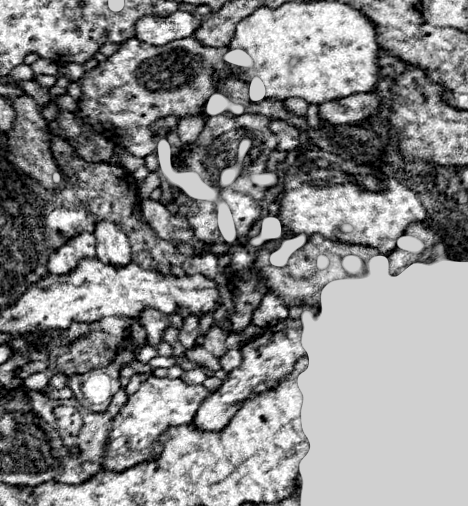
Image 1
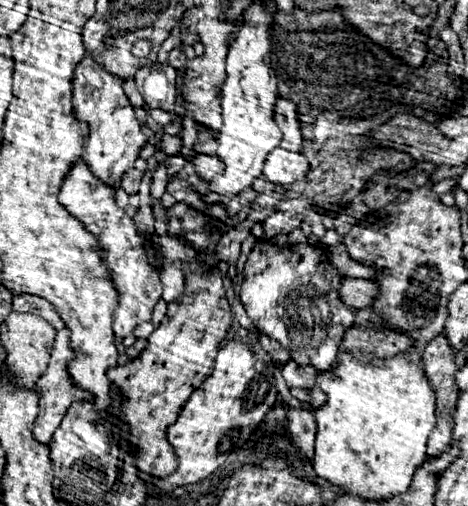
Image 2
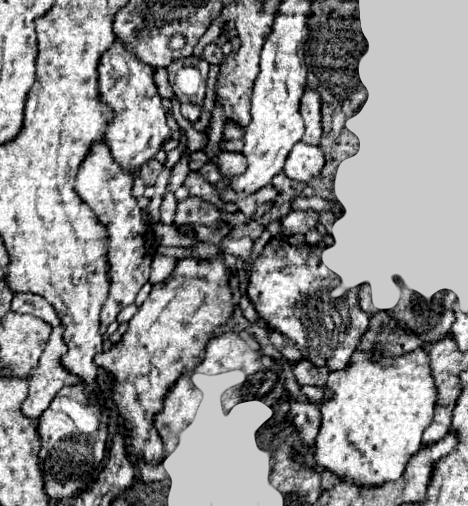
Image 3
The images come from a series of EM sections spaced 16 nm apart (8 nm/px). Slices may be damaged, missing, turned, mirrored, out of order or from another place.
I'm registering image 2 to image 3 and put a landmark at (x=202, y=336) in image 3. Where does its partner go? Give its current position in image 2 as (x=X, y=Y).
(x=212, y=350)

